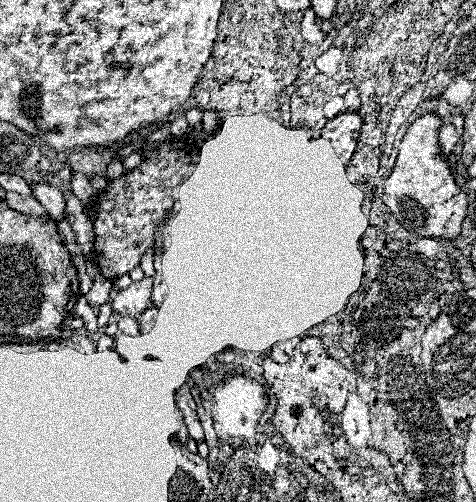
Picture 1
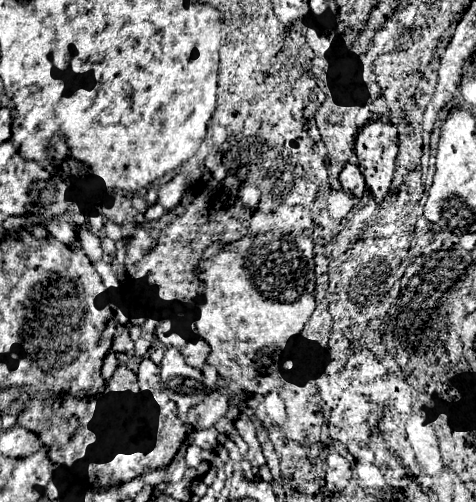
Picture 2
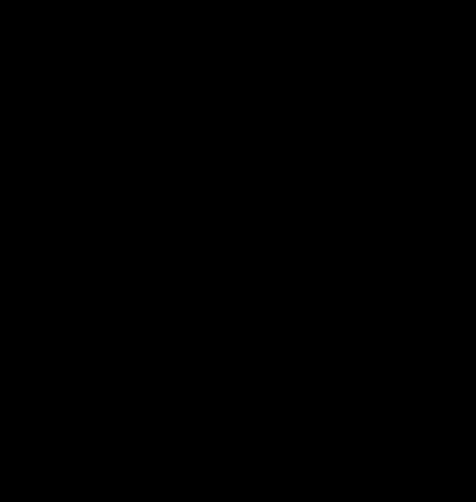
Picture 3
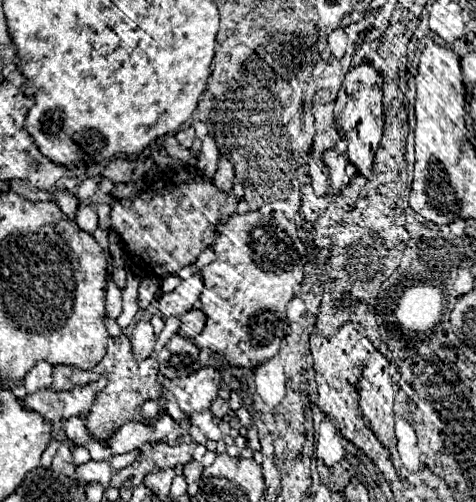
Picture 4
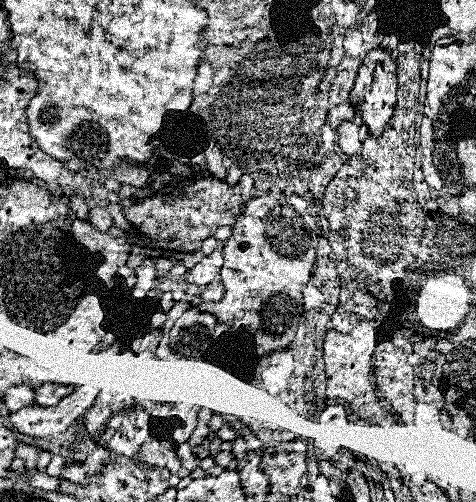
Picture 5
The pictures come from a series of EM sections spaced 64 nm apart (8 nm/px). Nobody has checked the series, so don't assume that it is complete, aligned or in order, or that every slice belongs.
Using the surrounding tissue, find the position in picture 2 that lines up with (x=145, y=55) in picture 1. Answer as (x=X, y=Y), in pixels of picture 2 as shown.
(x=158, y=89)

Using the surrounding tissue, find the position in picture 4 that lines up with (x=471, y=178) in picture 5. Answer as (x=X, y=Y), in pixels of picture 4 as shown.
(x=463, y=205)

